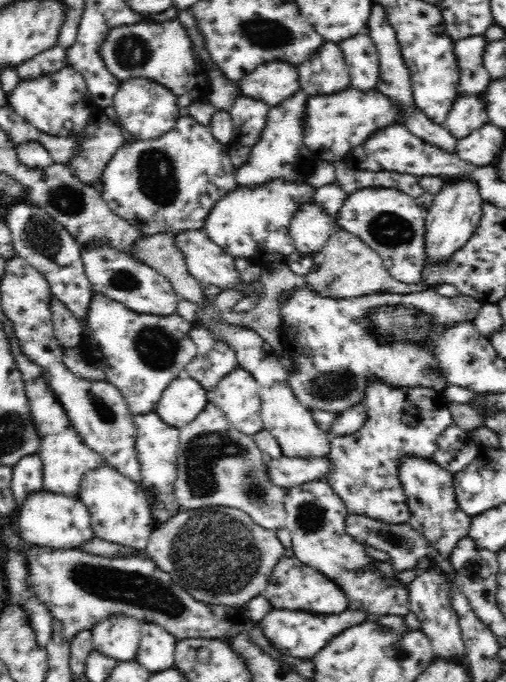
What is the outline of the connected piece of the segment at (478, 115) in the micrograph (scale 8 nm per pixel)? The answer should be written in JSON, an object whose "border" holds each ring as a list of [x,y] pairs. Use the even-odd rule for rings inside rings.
{"border":[[[481,96],[458,97],[451,106],[443,126],[457,139],[477,131],[489,122],[486,114],[486,103]]]}

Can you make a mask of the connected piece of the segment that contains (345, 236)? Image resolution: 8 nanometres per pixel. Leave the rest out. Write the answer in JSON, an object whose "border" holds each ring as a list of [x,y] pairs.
{"border":[[[336,226],[334,234],[328,238],[328,242],[324,248],[322,248],[321,257],[318,263],[318,267],[306,274],[304,276],[304,282],[301,286],[290,288],[290,290],[284,290],[278,295],[278,303],[284,306],[284,303],[295,293],[296,289],[304,287],[304,289],[310,289],[314,295],[322,295],[326,299],[351,299],[351,298],[360,298],[361,296],[368,296],[376,293],[388,293],[388,294],[414,294],[417,292],[422,292],[428,288],[428,286],[423,283],[420,284],[404,284],[388,274],[388,269],[384,265],[382,257],[380,257],[370,246],[367,246],[358,240],[354,236],[348,234],[346,231],[340,229]]]}

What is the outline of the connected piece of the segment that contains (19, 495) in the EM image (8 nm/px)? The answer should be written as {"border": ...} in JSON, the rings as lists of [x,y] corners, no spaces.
{"border":[[[35,453],[20,458],[11,467],[11,487],[15,506],[20,506],[30,492],[43,489],[43,464],[41,458]]]}

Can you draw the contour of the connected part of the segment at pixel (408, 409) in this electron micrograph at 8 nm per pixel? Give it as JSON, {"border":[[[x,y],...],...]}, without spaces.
{"border":[[[380,381],[370,383],[366,387],[363,400],[363,405],[367,408],[367,421],[352,436],[339,437],[337,434],[330,434],[330,470],[318,479],[326,481],[334,489],[352,514],[365,514],[392,524],[409,522],[410,511],[399,475],[399,466],[404,458],[428,461],[434,459],[434,454],[438,452],[437,438],[445,428],[453,424],[449,402],[444,394],[426,387],[399,389]]]}

